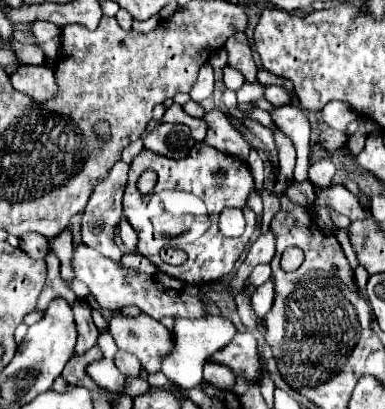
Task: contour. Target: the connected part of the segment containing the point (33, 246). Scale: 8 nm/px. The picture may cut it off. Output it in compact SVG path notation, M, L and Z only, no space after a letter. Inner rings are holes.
M23 235L19 243L21 249L33 259L45 259L49 253L49 241L43 235Z

